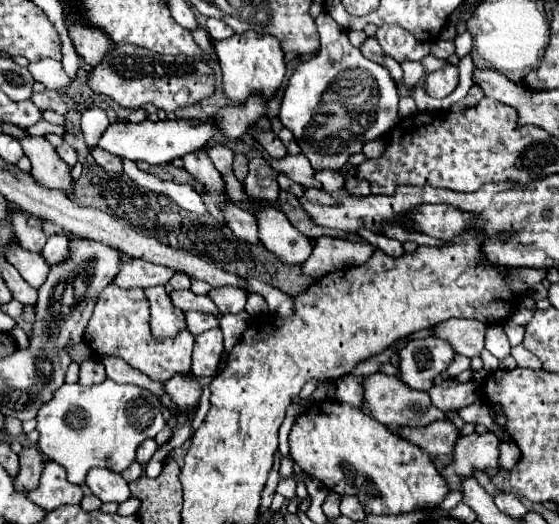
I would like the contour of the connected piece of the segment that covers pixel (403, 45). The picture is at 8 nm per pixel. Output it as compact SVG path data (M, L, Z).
M383 25L377 29L375 39L383 51L395 61L421 61L429 55L429 43L421 43L415 35L397 25Z

